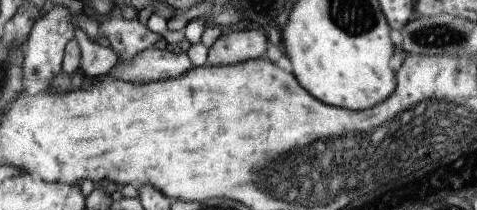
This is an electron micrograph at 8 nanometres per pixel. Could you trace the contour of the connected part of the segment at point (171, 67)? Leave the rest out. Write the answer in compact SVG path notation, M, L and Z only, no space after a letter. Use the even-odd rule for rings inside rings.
M154 45L139 54L136 61L132 61L130 65L116 67L112 71L112 75L118 79L136 81L136 83L154 83L156 79L172 81L176 77L184 77L194 68L188 53L177 49L175 52L171 52L166 48L162 49Z

